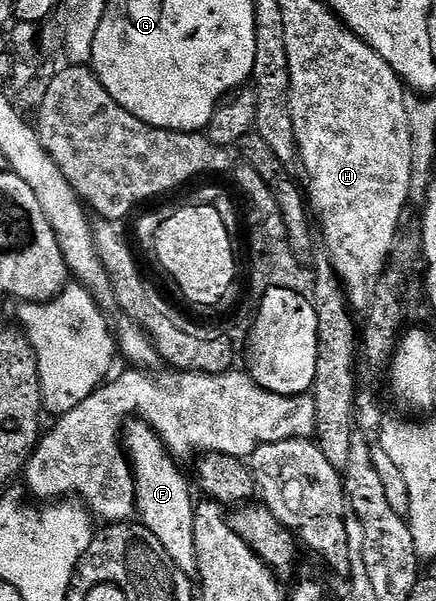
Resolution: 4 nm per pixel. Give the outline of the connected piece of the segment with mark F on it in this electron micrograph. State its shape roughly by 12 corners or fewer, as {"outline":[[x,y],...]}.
{"outline":[[129,421],[136,510],[184,574],[198,572],[196,504],[168,447]]}

